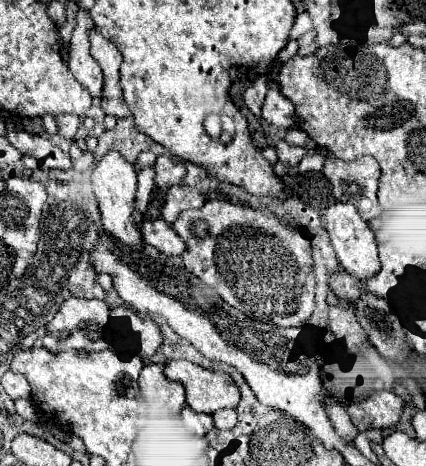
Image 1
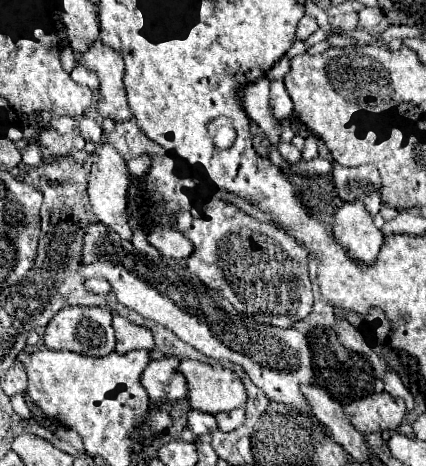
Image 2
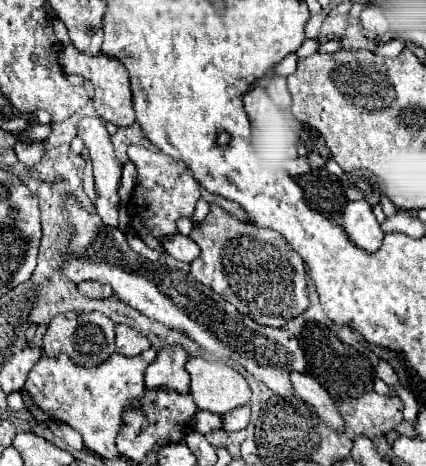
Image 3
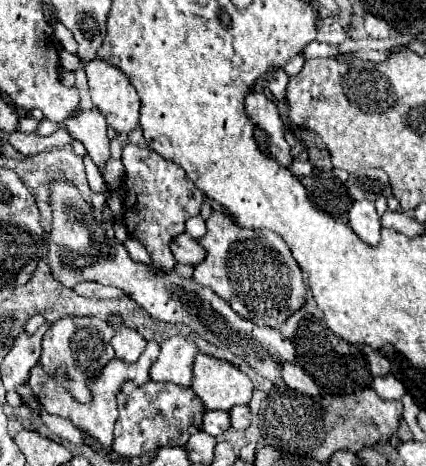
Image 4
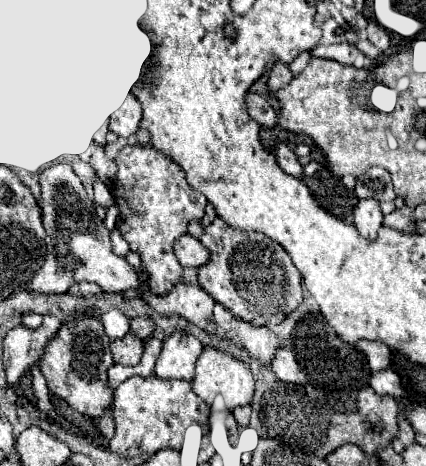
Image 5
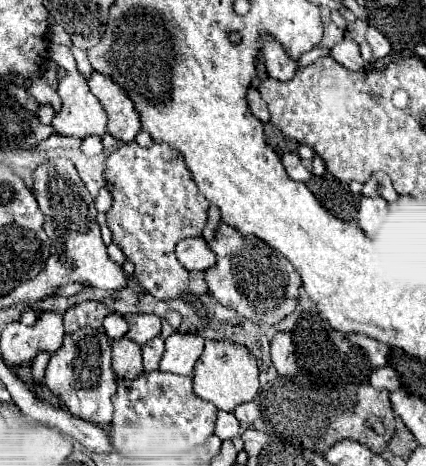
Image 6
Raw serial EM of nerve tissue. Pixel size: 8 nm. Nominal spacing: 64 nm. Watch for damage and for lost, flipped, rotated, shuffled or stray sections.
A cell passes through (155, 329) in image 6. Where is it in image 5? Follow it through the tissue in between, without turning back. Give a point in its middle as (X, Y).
(142, 328)

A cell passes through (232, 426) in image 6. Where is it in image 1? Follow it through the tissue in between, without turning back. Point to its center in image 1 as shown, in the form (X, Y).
(197, 425)

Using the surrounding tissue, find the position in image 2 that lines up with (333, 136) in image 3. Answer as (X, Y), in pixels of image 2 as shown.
(333, 136)

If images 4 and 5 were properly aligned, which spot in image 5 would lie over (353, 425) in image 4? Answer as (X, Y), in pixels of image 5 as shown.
(353, 425)

